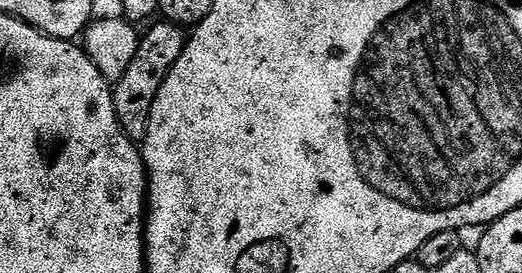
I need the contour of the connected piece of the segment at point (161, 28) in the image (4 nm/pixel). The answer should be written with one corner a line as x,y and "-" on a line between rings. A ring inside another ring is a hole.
157,20
149,24
147,29
148,34
145,32
140,38
134,63
126,67
126,75
122,75
119,81
115,82
112,91
114,111
120,130
133,139
142,139
148,134
150,111
154,107
154,99
158,99
158,91
162,83
166,83
166,75
170,75
174,63
178,63
186,44
185,30
179,25
173,25
170,21

